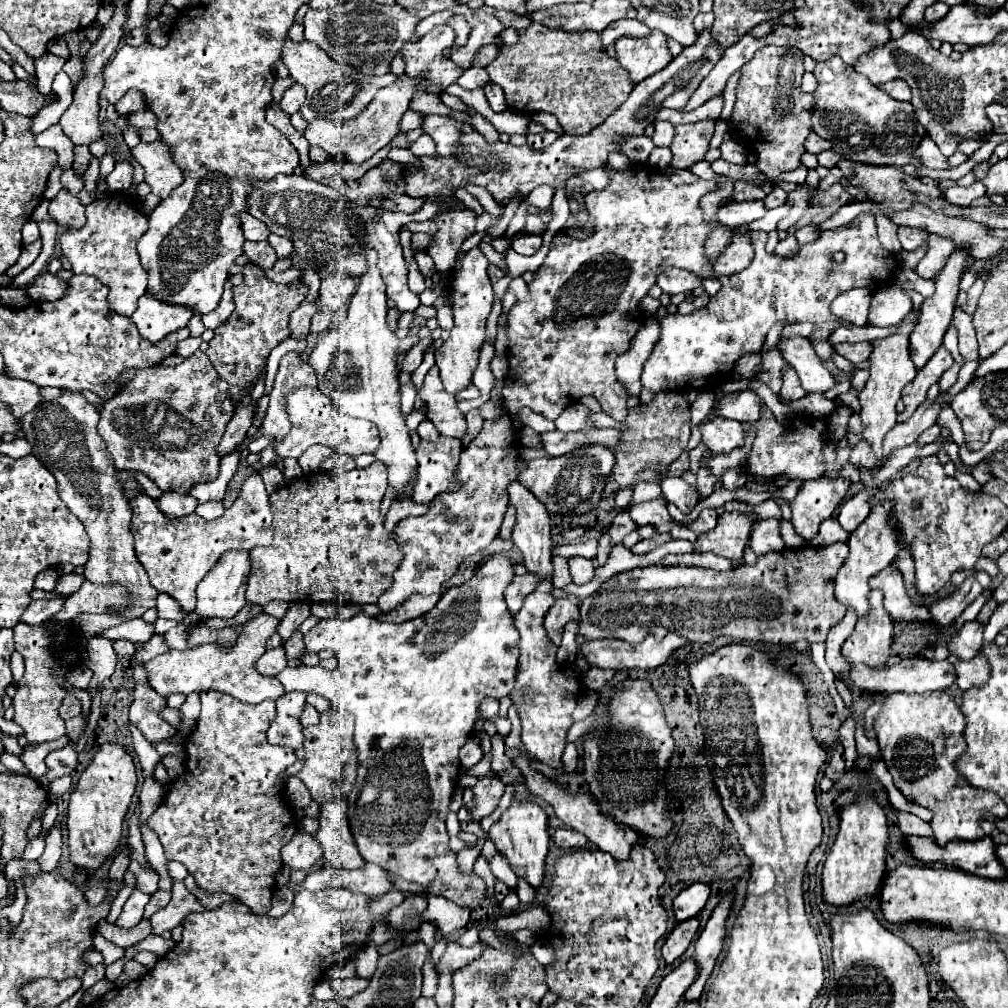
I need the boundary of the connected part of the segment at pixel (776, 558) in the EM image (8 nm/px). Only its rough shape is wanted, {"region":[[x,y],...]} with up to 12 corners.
{"region":[[846,542],[726,572],[646,566],[580,604],[588,640],[824,642]]}

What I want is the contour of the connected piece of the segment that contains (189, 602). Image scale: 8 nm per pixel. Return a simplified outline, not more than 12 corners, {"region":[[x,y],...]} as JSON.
{"region":[[260,474],[214,522],[168,518],[124,482],[136,558],[152,586],[194,610],[222,552],[272,542]]}

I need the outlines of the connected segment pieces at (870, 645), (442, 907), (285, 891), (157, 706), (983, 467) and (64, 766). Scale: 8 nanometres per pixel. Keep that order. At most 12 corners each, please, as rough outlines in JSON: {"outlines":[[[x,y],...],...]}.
{"outlines":[[[870,592],[870,614],[842,644],[848,662],[870,668],[890,658],[894,622],[882,592]],[[428,896],[422,916],[434,920],[442,940],[434,944],[434,964],[446,948],[448,934],[466,928],[470,910],[442,896]],[[278,886],[270,916],[284,916],[294,904],[294,892]],[[138,684],[130,722],[152,744],[176,734],[160,716],[166,698]],[[984,459],[975,465],[973,476],[981,486],[989,477],[989,462]],[[74,744],[50,752],[48,774],[42,784],[52,778],[70,774],[78,764]]]}

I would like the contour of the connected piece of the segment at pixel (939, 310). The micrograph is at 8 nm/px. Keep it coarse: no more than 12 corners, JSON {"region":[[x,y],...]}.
{"region":[[954,248],[910,334],[922,368],[952,322],[970,252]]}

